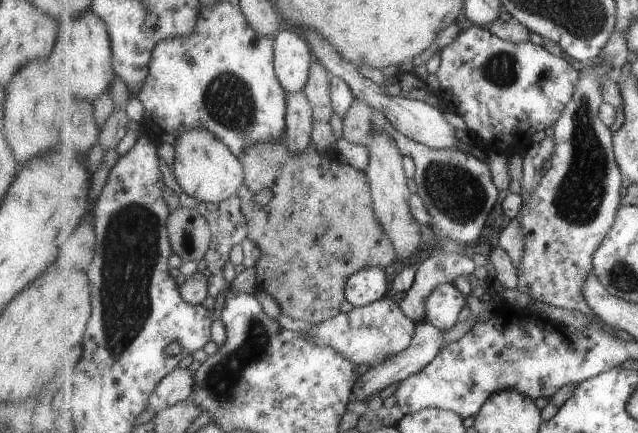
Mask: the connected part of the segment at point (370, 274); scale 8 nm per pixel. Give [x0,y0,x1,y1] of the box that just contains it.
[346,267,389,307]

